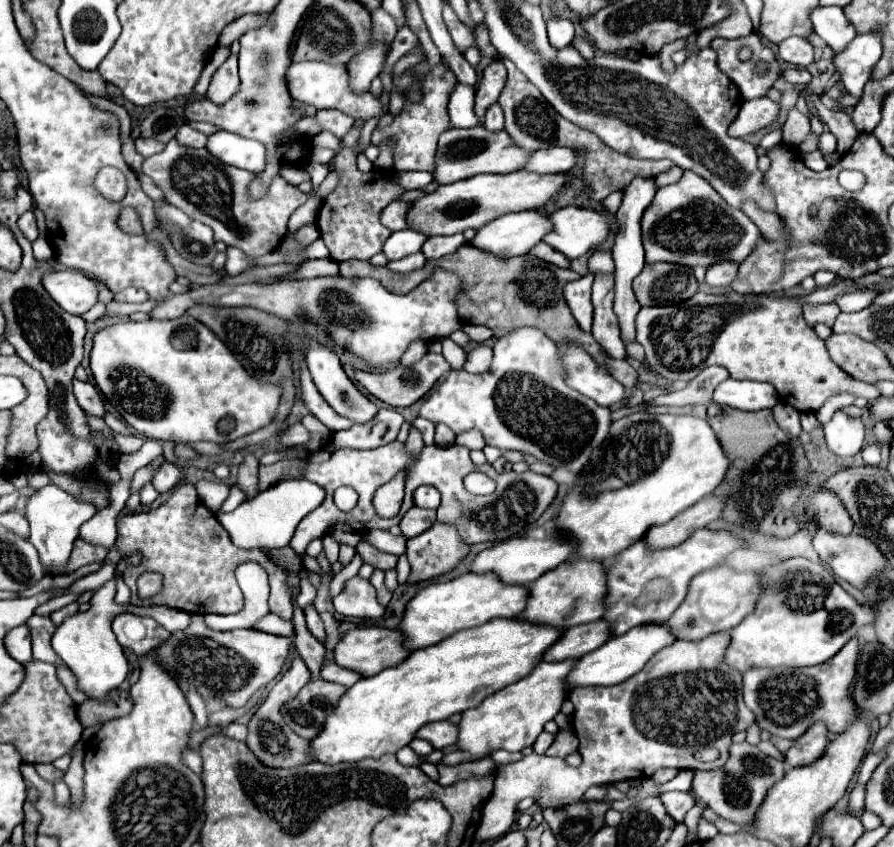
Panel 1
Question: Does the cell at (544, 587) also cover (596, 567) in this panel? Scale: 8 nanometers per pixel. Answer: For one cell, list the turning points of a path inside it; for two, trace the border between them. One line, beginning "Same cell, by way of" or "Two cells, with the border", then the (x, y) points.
Same cell, by way of (546, 583)

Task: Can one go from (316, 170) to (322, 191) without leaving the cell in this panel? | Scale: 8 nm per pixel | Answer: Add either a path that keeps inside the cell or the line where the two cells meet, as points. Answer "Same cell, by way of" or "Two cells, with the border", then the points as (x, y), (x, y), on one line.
Two cells, with the border (315, 191), (319, 188), (321, 183), (330, 173), (331, 168)

